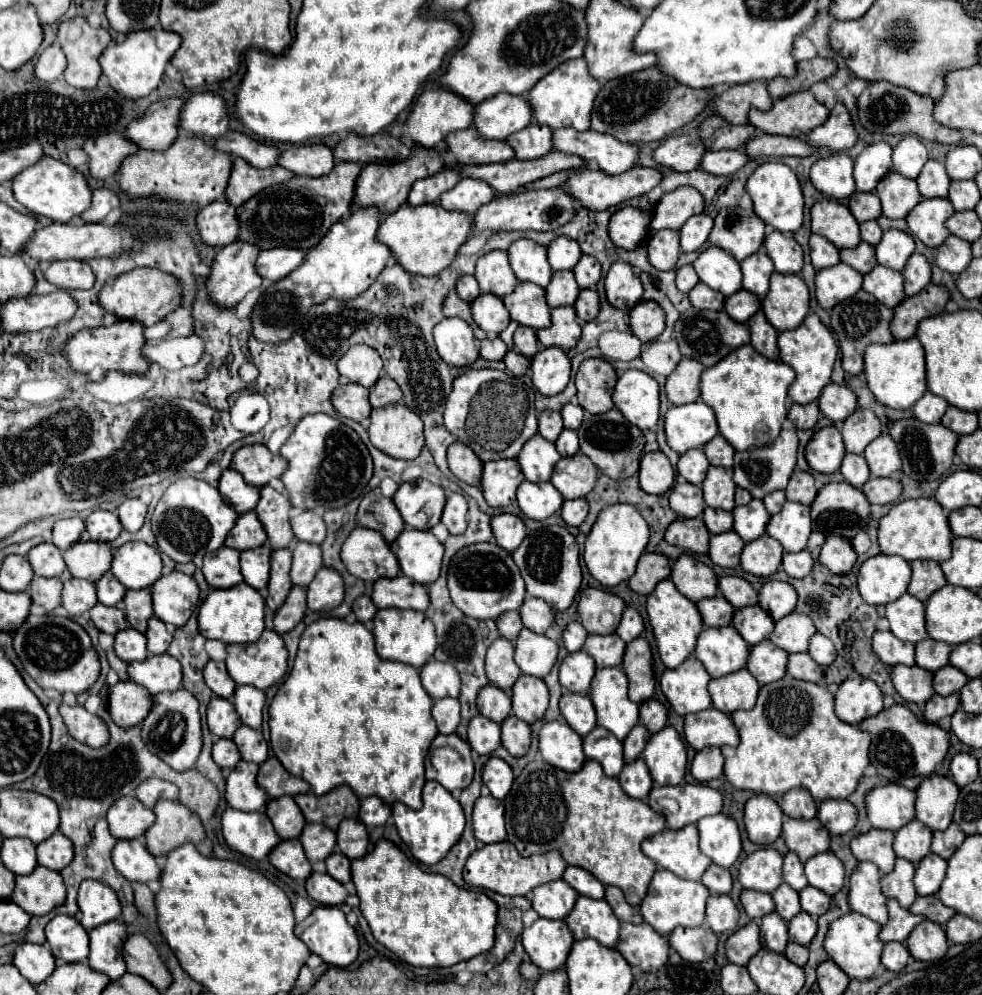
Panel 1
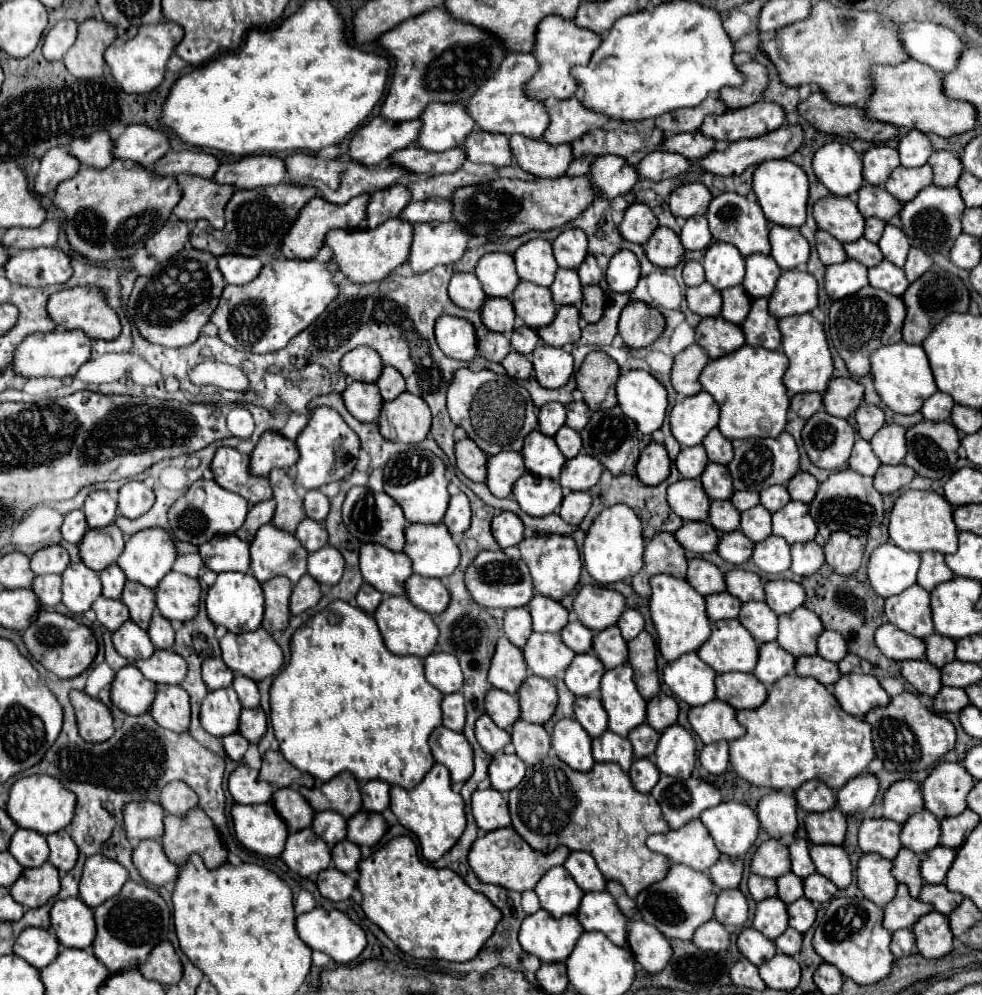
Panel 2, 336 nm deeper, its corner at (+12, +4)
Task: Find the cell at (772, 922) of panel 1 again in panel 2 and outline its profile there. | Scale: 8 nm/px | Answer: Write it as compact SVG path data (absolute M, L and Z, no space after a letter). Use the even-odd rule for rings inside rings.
M779 897L763 899L757 903L753 927L769 939L777 939L787 929L787 907Z

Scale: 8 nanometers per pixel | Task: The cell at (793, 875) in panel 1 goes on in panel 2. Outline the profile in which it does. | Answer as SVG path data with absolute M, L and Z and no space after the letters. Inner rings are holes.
M797 837L791 845L789 845L789 851L791 851L791 861L793 861L793 867L791 871L805 879L809 875L815 873L815 865L811 861L811 855L809 855L809 841L803 839L803 837Z

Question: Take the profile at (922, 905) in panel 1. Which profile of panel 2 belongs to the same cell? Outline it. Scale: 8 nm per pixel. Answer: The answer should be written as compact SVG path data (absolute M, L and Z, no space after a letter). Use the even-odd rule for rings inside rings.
M927 883L927 885L923 885L919 899L931 903L935 907L935 911L939 911L943 915L949 915L963 901L963 895L959 895L955 891L949 891L945 883L937 883L937 885Z

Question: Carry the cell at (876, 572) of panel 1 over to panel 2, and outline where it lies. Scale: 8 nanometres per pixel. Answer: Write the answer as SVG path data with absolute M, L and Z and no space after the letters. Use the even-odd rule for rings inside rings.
M893 543L879 545L871 553L867 567L871 587L881 597L897 595L917 581L919 563L921 559L915 551L903 551Z

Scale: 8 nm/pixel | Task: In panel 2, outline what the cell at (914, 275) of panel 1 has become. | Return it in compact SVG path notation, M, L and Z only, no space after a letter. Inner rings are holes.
M911 247L909 257L907 257L907 263L905 263L905 273L907 273L909 283L913 283L915 279L919 279L931 267L933 267L933 259L923 249Z

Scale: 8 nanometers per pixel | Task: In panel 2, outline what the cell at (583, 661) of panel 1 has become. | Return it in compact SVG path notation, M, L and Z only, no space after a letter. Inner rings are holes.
M593 653L577 655L569 669L565 671L565 683L571 693L577 697L595 695L601 685L601 677L605 673L605 665Z

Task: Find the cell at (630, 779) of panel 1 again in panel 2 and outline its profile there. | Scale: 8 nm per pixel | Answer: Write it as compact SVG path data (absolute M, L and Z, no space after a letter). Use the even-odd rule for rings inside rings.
M635 759L629 769L629 777L631 777L637 791L649 793L657 785L661 771L653 763L653 759Z

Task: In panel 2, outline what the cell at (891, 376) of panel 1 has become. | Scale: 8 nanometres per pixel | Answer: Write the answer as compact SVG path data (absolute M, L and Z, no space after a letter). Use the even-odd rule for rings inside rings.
M905 341L879 347L871 355L871 373L875 379L875 389L879 391L883 403L901 415L913 415L921 409L923 401L929 399L935 391L935 379L927 361L927 355L921 345L909 345Z

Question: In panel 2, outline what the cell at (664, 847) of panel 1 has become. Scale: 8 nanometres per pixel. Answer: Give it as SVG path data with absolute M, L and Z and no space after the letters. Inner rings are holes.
M699 819L689 821L681 829L665 835L651 835L647 839L647 847L669 857L673 863L681 863L699 871L709 871L709 867L721 857L707 827Z

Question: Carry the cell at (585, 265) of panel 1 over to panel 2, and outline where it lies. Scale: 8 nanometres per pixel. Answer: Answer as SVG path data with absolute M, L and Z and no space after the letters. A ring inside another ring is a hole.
M587 255L587 259L583 261L583 265L577 269L577 273L579 273L583 285L597 285L603 279L605 271L597 265L595 255Z

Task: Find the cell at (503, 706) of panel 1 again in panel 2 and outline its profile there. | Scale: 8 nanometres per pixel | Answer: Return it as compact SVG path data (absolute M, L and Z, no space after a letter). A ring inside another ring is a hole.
M491 689L487 693L485 711L501 729L511 729L511 725L521 717L519 701L511 693L499 689Z

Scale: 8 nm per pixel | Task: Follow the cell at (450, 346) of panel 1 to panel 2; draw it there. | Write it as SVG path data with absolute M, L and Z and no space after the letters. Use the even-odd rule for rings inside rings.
M443 315L435 323L437 345L449 359L471 361L477 355L477 335L471 321Z

